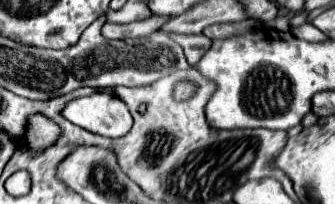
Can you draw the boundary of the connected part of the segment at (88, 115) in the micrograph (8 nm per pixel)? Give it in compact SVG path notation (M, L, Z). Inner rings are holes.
M94 92L68 102L62 110L72 124L108 138L120 138L132 128L132 116L126 104L108 92Z

